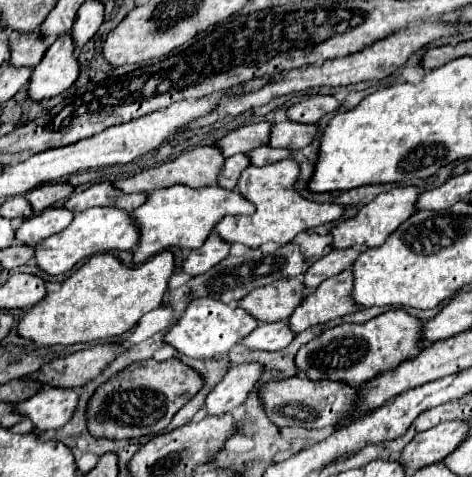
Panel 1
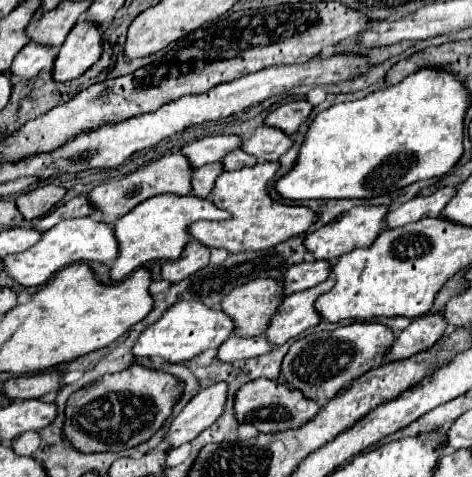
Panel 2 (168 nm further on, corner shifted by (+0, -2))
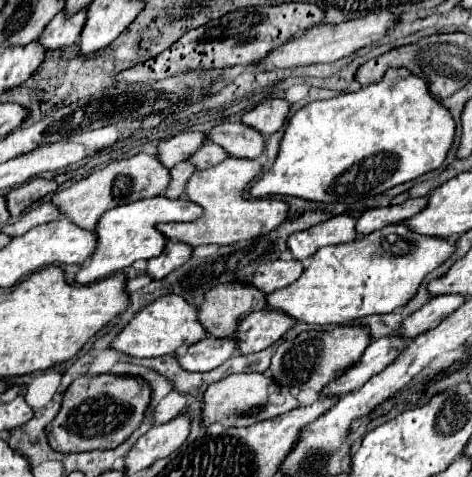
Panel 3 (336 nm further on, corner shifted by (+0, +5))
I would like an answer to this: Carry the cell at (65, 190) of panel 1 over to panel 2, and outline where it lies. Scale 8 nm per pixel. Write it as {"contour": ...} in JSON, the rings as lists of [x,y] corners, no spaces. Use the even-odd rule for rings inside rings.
{"contour":[[[54,182],[40,184],[36,188],[30,188],[28,192],[22,192],[16,196],[16,206],[22,212],[24,220],[34,220],[44,216],[48,210],[52,210],[66,194],[64,186],[58,186]]]}

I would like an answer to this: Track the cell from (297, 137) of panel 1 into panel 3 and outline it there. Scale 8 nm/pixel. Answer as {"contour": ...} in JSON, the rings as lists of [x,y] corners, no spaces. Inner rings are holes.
{"contour":[[[224,123],[208,131],[208,139],[224,147],[230,157],[258,159],[266,147],[264,135],[244,123]]]}

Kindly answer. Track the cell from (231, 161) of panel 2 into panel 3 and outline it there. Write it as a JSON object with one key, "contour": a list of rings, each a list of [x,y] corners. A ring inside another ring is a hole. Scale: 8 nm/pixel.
{"contour":[[[206,143],[206,147],[196,151],[188,161],[192,161],[198,169],[208,169],[208,167],[212,167],[212,165],[224,161],[224,159],[228,159],[228,153],[220,145]]]}

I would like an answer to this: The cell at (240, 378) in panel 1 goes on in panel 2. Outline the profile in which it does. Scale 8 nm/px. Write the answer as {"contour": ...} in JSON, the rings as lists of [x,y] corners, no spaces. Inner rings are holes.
{"contour":[[[212,384],[210,388],[200,390],[184,410],[172,420],[164,442],[168,444],[168,452],[186,442],[192,442],[202,430],[206,430],[224,410],[226,400],[226,384]]]}

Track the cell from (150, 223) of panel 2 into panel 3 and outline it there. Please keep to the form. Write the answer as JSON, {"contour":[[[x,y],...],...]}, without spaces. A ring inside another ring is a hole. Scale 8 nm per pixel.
{"contour":[[[158,195],[152,199],[140,199],[134,203],[110,209],[108,213],[104,213],[104,217],[100,219],[100,225],[96,227],[96,235],[98,235],[96,253],[92,255],[92,259],[88,259],[82,265],[82,269],[76,275],[76,281],[84,285],[94,283],[116,271],[130,267],[138,259],[158,257],[160,253],[164,253],[164,247],[166,247],[166,237],[164,233],[158,231],[158,225],[168,223],[168,221],[194,221],[202,213],[204,209],[190,199],[186,197],[168,199],[166,195]]]}

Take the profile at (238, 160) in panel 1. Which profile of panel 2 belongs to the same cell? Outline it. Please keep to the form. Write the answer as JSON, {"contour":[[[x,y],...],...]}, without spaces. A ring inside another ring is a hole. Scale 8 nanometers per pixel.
{"contour":[[[218,162],[206,164],[202,168],[196,168],[192,174],[192,194],[198,198],[208,198],[214,188],[214,180],[222,174],[222,168]]]}

